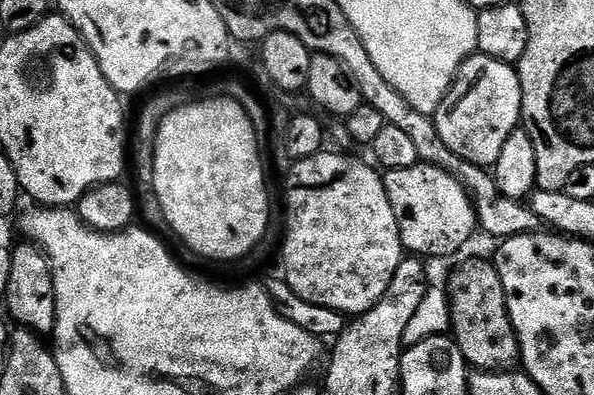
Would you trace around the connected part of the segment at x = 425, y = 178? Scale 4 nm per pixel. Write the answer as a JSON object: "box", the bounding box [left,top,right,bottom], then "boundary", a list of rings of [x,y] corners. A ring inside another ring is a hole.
{"box":[383,164,476,259],"boundary":[[[420,164],[413,168],[386,171],[383,187],[397,220],[404,251],[420,259],[447,258],[470,240],[471,233],[476,233],[475,206],[467,190],[440,166]]]}

